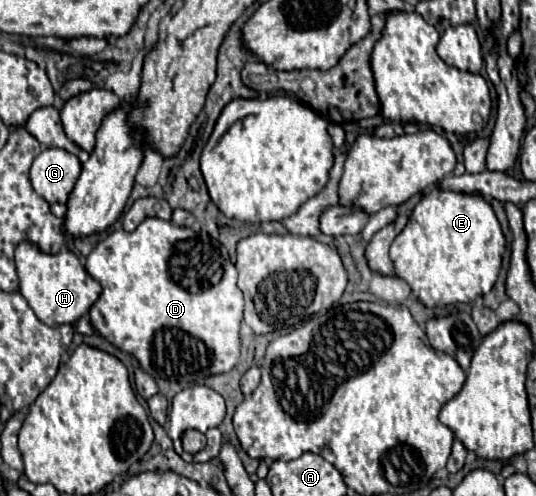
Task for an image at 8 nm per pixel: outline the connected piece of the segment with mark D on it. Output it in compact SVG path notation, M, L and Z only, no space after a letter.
M147 218L135 232L117 230L101 240L87 256L85 270L103 288L99 300L91 306L93 328L111 344L135 356L143 370L153 378L185 386L191 382L199 384L207 376L235 368L241 348L239 326L245 302L237 288L237 270L229 262L227 248L217 240L211 240L203 232L175 226L167 220Z

